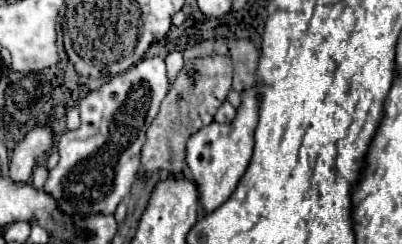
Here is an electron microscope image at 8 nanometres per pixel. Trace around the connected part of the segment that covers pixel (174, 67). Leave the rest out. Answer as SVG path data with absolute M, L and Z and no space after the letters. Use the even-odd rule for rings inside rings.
M175 45L167 57L165 57L165 63L167 63L167 69L169 69L169 83L173 83L173 77L179 73L181 65L183 65L183 53L181 53L181 47Z

